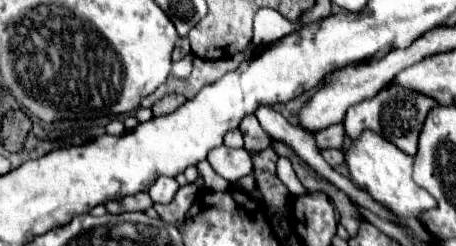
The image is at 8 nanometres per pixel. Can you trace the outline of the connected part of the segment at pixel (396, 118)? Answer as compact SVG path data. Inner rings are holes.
M382 88L374 98L368 98L356 106L352 106L344 118L344 126L346 126L346 136L356 142L360 138L360 134L364 130L372 130L380 136L384 136L386 140L390 140L394 146L406 150L406 154L414 156L416 154L416 146L418 146L418 134L420 128L424 124L426 112L436 106L436 102L432 98L426 98L422 94L416 92L408 92L404 88ZM404 92L408 98L398 98L398 94Z

